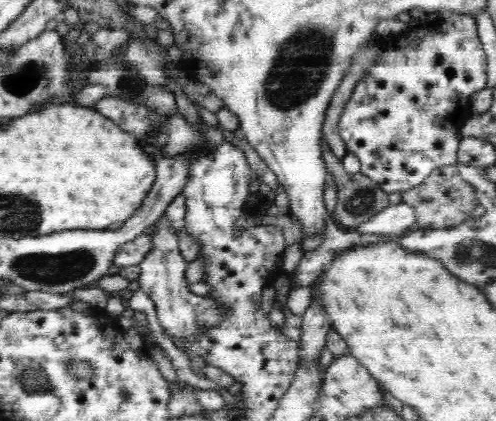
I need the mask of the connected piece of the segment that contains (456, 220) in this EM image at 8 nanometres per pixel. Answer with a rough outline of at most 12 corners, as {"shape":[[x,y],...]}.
{"shape":[[456,164],[403,192],[420,229],[462,224],[479,205]]}

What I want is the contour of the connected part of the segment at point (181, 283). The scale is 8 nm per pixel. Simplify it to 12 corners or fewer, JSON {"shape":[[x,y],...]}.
{"shape":[[160,218],[137,278],[171,340],[198,336],[221,310],[185,277],[176,222]]}

